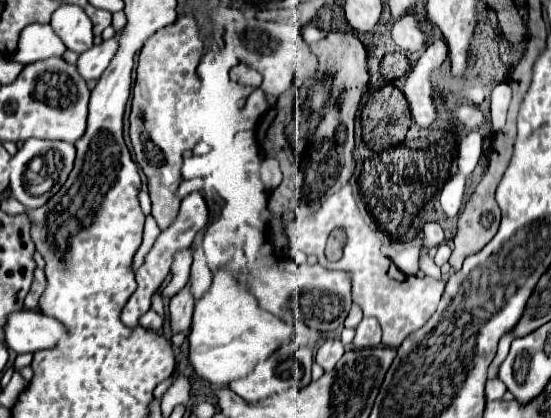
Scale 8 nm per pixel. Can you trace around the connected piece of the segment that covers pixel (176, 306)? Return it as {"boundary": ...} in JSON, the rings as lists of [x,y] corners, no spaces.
{"boundary":[[[190,282],[170,300],[170,324],[172,332],[188,332],[192,322],[194,296],[190,292]]]}

